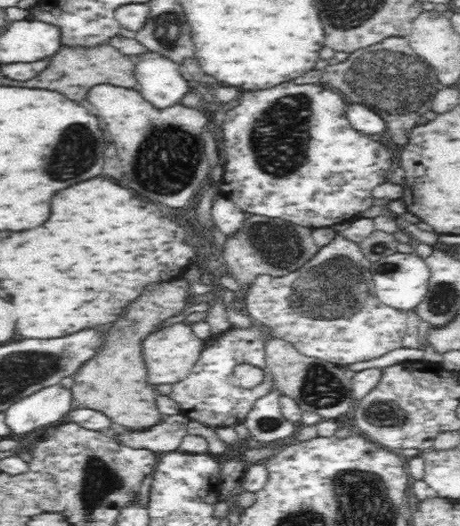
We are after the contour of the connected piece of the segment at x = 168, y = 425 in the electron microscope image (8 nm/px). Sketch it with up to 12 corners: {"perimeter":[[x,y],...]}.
{"perimeter":[[169,415],[145,432],[123,431],[121,442],[157,454],[176,452],[190,419]]}

